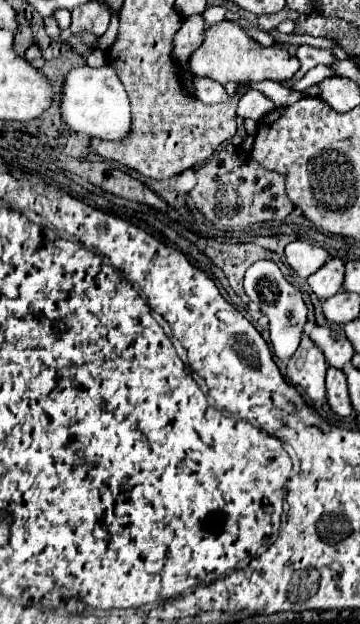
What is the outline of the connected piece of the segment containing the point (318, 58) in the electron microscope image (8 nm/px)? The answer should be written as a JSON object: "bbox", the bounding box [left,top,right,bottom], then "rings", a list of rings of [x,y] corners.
{"bbox":[291,44,335,82],"rings":[[[307,44],[300,45],[295,52],[295,56],[299,58],[301,62],[301,68],[299,72],[291,78],[291,82],[297,82],[305,72],[311,70],[311,68],[323,64],[325,66],[331,66],[335,62],[335,56],[329,48],[315,48],[315,46],[310,46]]]}

